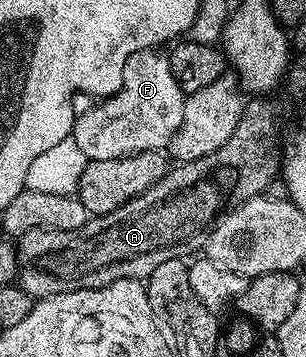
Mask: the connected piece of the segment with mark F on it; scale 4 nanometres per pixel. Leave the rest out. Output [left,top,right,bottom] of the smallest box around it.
[73,49,187,161]

